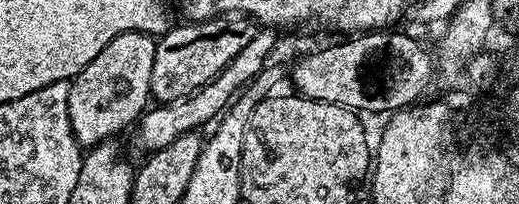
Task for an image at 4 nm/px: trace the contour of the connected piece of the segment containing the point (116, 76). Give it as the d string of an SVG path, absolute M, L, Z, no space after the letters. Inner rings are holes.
M125 31L112 37L85 69L74 76L68 93L68 117L79 147L89 149L113 140L118 137L114 135L125 127L133 128L141 119L152 99L152 61L156 61L157 48L155 36Z

